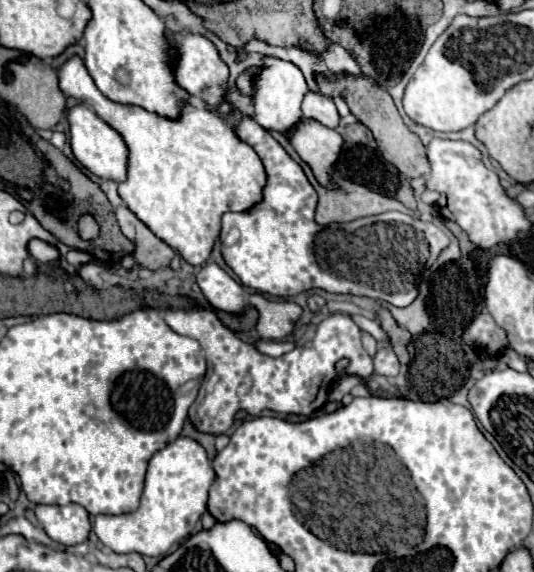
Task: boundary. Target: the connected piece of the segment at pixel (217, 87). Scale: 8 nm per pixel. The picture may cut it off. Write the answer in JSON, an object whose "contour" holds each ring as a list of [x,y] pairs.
{"contour":[[[169,32],[169,36],[173,38],[173,44],[179,52],[179,58],[177,58],[177,66],[175,66],[175,74],[177,74],[177,82],[191,94],[191,96],[197,96],[197,98],[203,98],[207,100],[209,104],[213,106],[219,106],[221,112],[227,112],[229,106],[223,100],[223,94],[227,92],[227,76],[229,76],[229,70],[227,66],[221,62],[215,46],[201,38],[201,36],[195,36],[195,34],[183,34],[183,32]]]}

